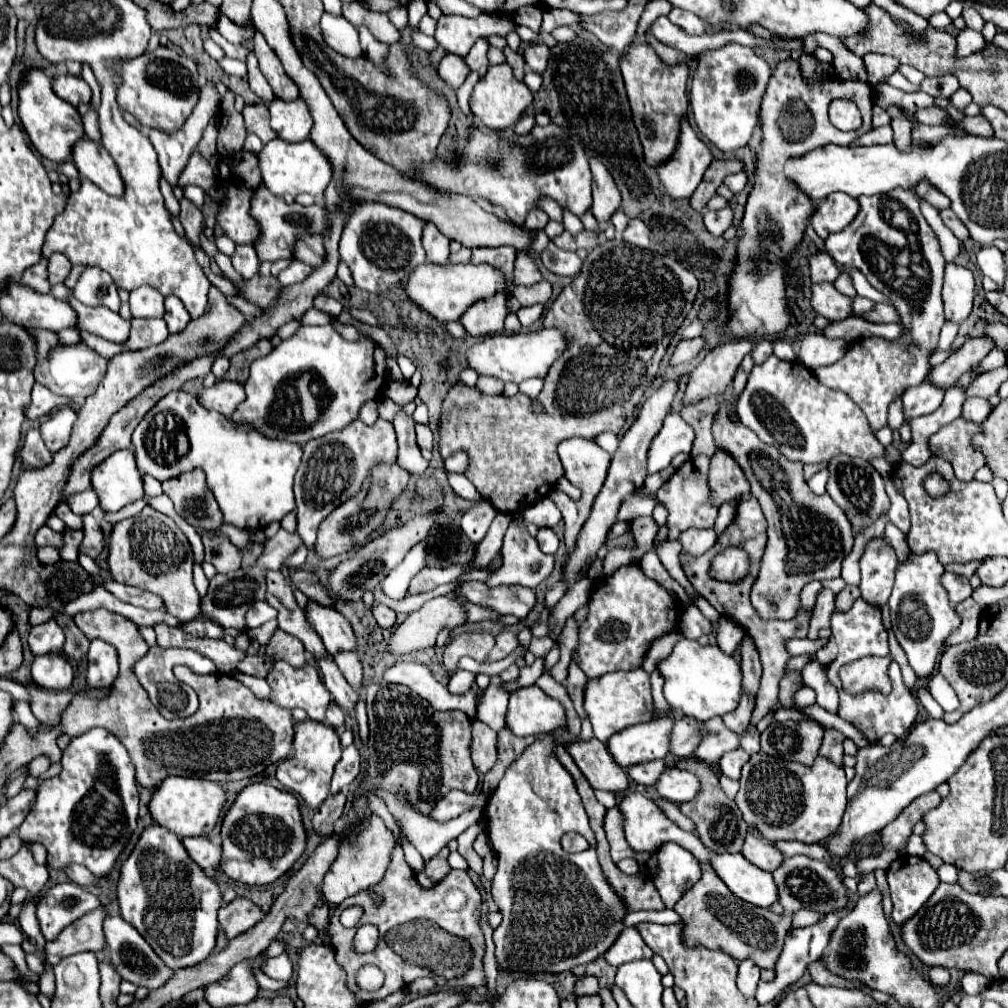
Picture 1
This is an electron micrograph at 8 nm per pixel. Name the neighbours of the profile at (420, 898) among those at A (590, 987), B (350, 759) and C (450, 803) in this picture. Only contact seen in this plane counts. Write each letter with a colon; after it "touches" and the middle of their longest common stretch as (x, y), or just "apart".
A: apart
B: apart
C: apart

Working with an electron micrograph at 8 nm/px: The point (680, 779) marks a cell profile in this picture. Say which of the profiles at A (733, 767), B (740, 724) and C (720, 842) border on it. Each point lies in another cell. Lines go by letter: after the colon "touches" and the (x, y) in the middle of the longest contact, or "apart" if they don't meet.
A: apart
B: apart
C: touches (695, 776)

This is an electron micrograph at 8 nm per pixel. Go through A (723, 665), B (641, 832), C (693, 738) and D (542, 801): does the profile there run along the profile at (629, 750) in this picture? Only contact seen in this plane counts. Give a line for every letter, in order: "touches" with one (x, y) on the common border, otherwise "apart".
A: touches (664, 694)
B: apart
C: touches (669, 735)
D: apart

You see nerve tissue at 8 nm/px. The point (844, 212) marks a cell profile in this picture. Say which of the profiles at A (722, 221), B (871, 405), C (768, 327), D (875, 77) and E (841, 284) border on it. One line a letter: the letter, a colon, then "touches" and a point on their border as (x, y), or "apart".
A: apart
B: touches (849, 223)
C: touches (813, 213)
D: apart
E: apart

